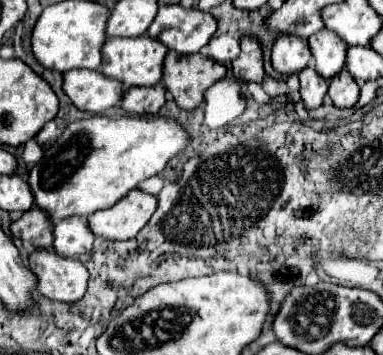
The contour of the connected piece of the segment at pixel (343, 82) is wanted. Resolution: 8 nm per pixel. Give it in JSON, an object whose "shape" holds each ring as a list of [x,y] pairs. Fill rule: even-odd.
{"shape":[[[343,68],[337,76],[329,80],[329,96],[337,108],[353,108],[359,100],[359,84],[355,78]]]}

